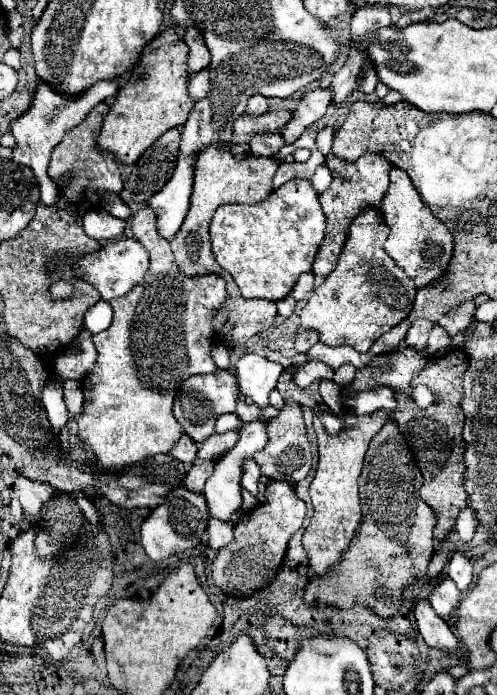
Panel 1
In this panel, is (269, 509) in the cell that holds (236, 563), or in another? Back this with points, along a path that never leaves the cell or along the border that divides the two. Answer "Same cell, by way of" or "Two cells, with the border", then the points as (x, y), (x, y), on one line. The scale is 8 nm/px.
Same cell, by way of (258, 547), (252, 531)

